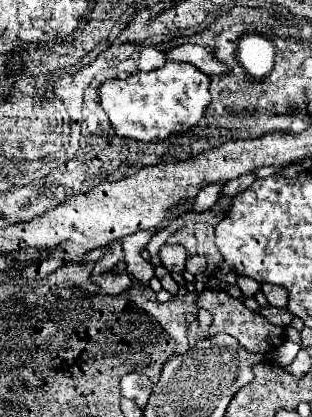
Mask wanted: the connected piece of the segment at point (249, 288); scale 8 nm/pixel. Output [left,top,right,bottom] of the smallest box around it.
[238,277,260,297]

